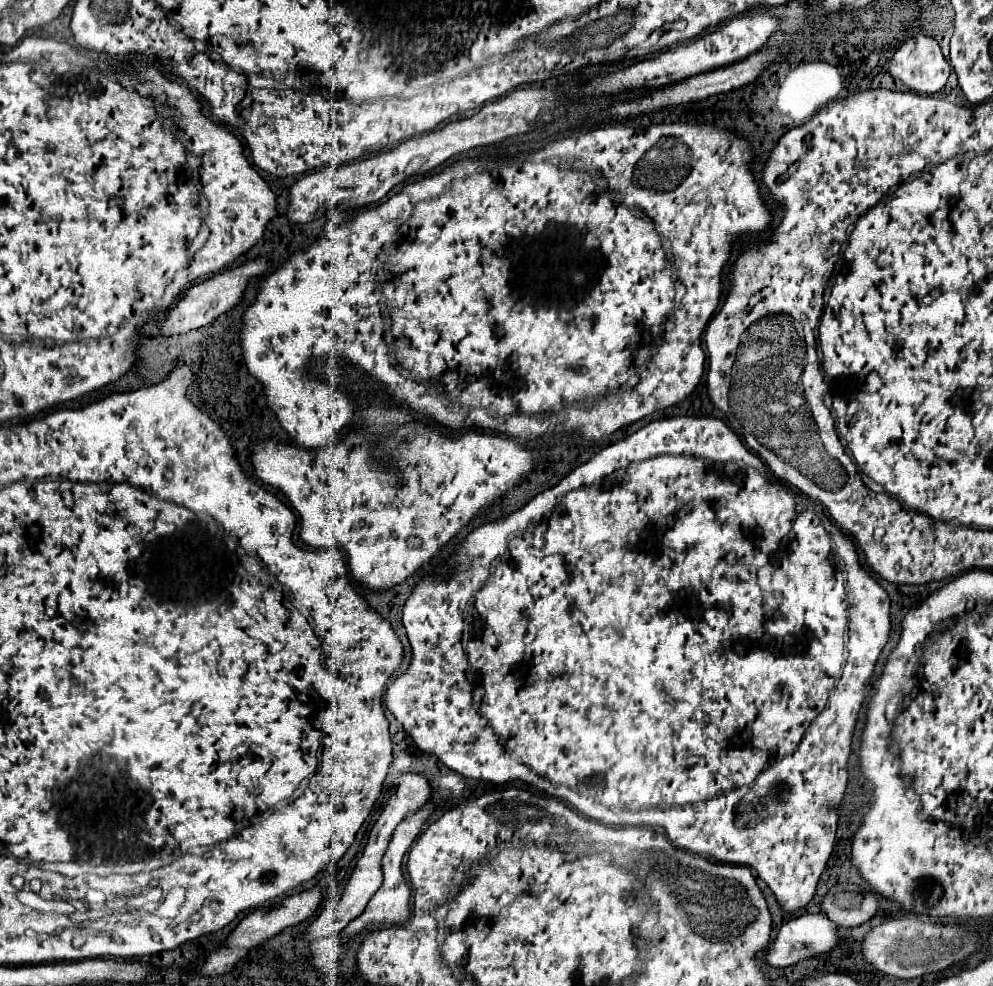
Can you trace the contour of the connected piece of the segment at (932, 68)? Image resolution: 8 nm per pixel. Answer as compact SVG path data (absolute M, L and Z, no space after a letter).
M918 36L910 38L894 54L890 74L902 80L912 90L916 90L918 94L934 94L944 88L950 74L950 66L944 60L940 46L934 38Z

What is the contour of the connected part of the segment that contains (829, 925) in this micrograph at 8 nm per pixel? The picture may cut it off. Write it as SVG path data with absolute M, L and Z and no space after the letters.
M802 914L798 918L792 918L788 920L774 944L770 944L768 952L766 952L766 962L772 964L772 966L792 966L792 964L798 964L800 960L808 960L808 958L816 958L820 954L828 954L830 950L834 950L836 946L842 944L842 938L838 936L838 926L826 916L826 914Z

